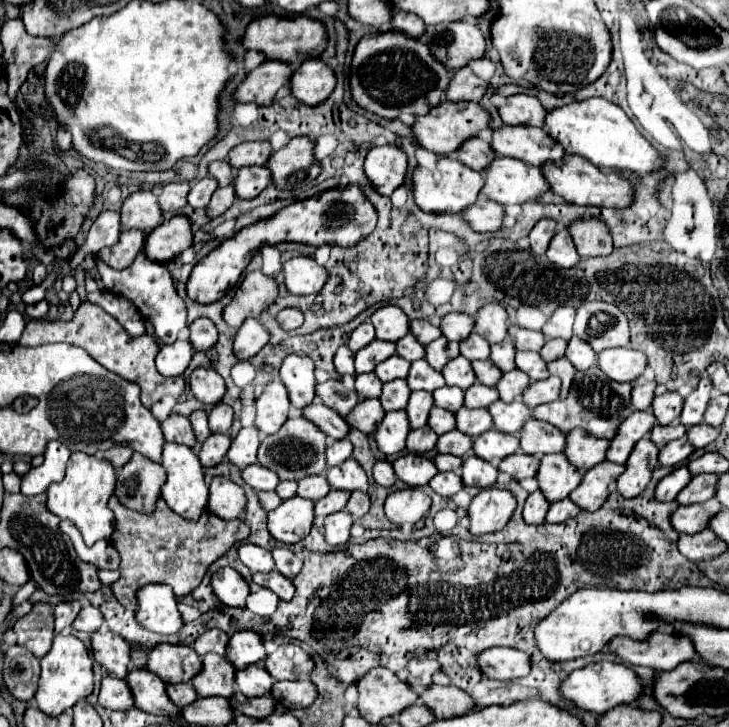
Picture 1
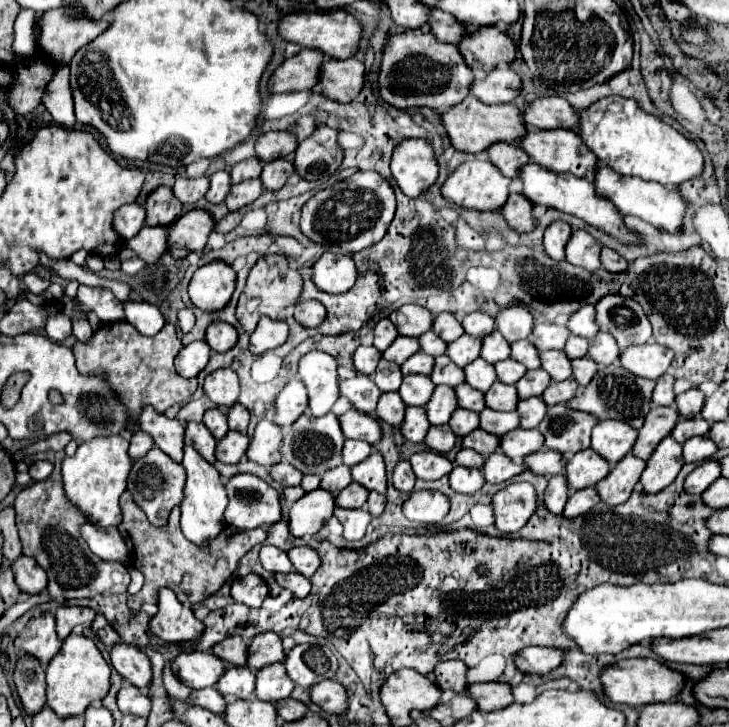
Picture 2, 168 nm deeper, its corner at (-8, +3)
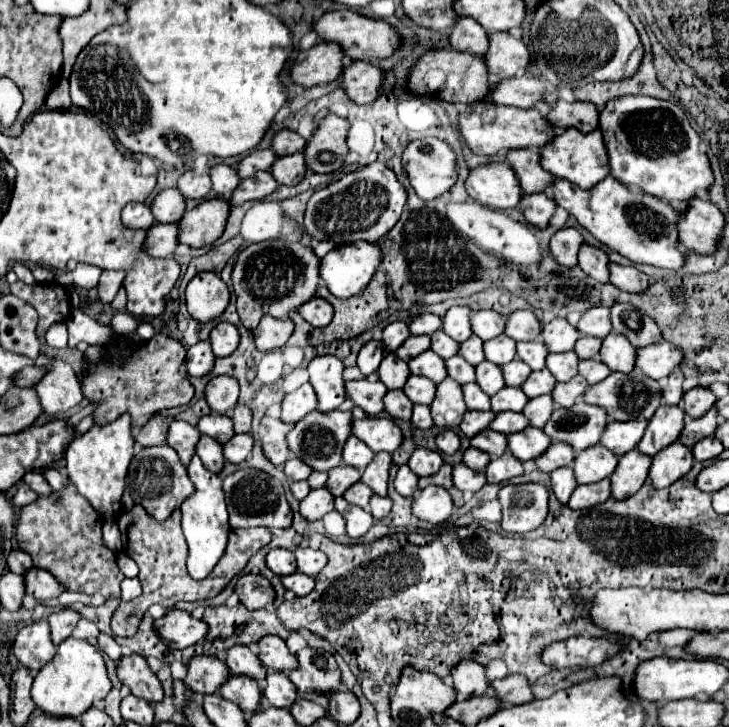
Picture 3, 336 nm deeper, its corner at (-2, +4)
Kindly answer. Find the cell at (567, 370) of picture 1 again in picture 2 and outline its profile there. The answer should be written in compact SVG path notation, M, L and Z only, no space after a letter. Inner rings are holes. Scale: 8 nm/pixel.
M589 356L573 360L573 378L579 382L581 388L585 388L589 384L589 380L595 376L595 372L597 372L597 364L593 360L589 360Z

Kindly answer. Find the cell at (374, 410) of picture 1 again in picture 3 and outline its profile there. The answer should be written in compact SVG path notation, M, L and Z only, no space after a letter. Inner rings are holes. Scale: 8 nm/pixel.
M401 389L387 391L387 395L383 397L383 405L385 405L385 411L393 419L401 419L401 421L409 421L411 419L413 403L407 399L407 395L403 395Z

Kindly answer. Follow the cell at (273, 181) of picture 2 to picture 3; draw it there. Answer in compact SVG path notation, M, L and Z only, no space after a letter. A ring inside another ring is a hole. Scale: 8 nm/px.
M293 153L287 157L277 157L271 165L271 175L279 185L297 185L307 173L305 159L301 153Z

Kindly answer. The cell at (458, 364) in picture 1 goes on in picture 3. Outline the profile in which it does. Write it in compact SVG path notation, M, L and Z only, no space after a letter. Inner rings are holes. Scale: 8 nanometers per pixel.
M483 361L475 367L475 375L477 375L477 385L491 397L495 395L503 385L503 375L501 375L501 367L491 363L491 361Z

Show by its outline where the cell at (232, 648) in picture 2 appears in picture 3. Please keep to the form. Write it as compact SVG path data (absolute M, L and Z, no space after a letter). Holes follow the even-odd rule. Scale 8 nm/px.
M235 645L235 647L227 649L225 663L227 663L229 671L235 675L247 675L253 679L263 679L263 675L265 675L263 665L259 663L257 655L251 653L249 647L245 647L245 645Z

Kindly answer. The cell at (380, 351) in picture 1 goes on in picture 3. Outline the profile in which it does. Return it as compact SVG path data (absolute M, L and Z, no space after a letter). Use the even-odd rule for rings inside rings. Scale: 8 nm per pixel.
M409 335L409 337L403 341L403 347L395 349L393 353L395 353L399 359L409 361L409 359L413 359L415 355L419 355L419 353L427 351L427 349L429 349L429 343L431 343L431 339L429 339L429 337L421 337L421 335Z

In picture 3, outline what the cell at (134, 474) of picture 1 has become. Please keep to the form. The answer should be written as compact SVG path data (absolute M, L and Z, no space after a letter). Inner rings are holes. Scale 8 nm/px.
M155 445L155 447L143 447L135 453L129 475L127 475L127 487L137 505L141 505L155 521L165 521L173 509L179 509L179 505L191 495L193 483L187 477L185 465L179 463L179 457L175 455L175 449L169 445Z

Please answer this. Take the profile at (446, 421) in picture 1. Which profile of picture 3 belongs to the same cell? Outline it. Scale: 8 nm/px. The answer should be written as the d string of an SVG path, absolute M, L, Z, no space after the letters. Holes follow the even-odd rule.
M467 411L467 413L463 415L463 421L461 421L459 429L461 429L467 437L473 437L473 435L477 435L479 431L487 429L487 425L489 425L489 421L491 421L493 417L495 417L493 411Z

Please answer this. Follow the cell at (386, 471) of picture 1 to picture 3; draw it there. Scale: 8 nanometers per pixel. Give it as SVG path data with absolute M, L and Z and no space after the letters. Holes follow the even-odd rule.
M401 465L395 477L395 489L399 495L403 497L413 497L419 489L417 489L417 477L413 475L413 471L409 469L409 465Z

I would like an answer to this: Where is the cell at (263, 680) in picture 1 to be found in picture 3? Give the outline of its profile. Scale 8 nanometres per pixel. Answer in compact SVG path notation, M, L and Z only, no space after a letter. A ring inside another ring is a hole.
M273 671L273 673L267 673L267 677L265 677L263 697L273 707L289 709L295 703L295 699L297 699L297 691L295 691L295 685L287 679L287 673Z

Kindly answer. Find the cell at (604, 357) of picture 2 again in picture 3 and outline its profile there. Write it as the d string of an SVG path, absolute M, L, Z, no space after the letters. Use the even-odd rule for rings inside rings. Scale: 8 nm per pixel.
M609 333L603 339L603 345L599 349L599 359L611 371L629 373L633 369L633 361L635 361L635 347L631 347L631 343L627 343L627 339L623 339L623 335Z

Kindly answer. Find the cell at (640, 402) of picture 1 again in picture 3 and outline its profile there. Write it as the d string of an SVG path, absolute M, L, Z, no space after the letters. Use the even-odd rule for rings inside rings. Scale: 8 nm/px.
M675 371L675 373L669 375L667 387L661 391L667 405L679 405L681 403L681 395L683 395L681 383L683 383L683 373L681 371Z

